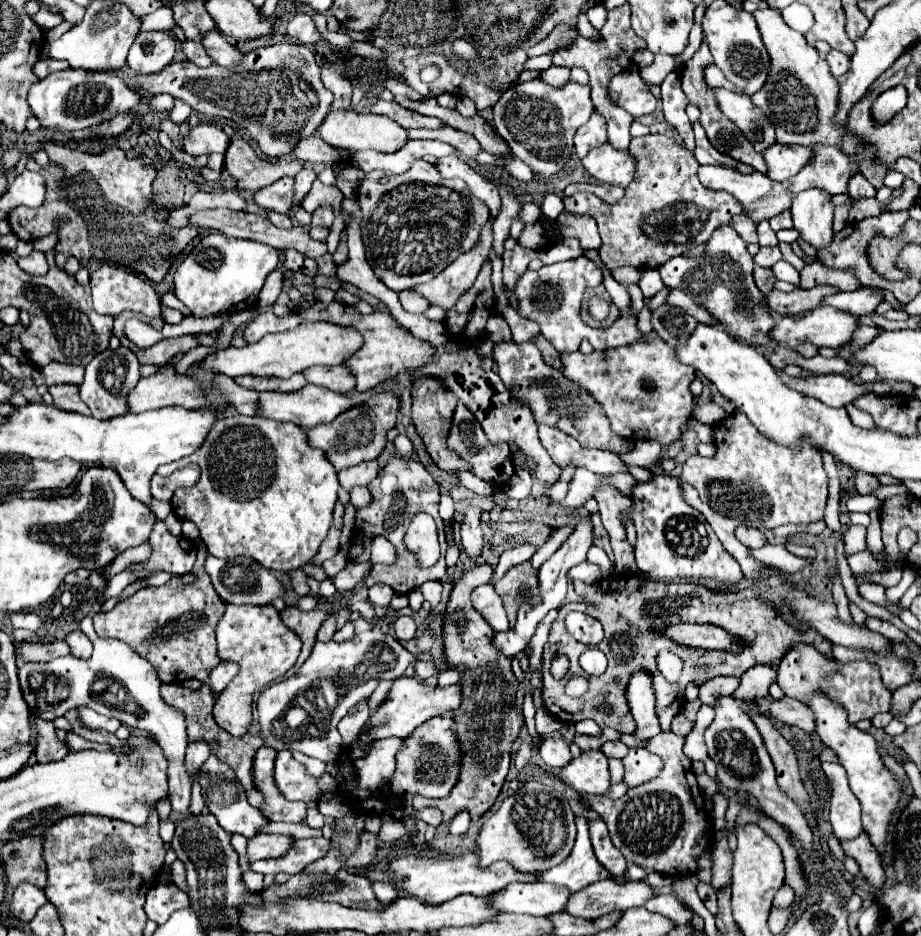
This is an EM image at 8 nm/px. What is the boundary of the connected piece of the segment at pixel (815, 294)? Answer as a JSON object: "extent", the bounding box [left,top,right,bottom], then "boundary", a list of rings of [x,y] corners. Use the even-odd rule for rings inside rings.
{"extent":[764,285,836,315],"boundary":[[[818,285],[812,289],[794,289],[792,293],[784,293],[778,289],[772,289],[764,295],[764,303],[768,303],[768,311],[778,315],[800,315],[804,311],[816,309],[822,301],[822,297],[836,293],[836,287]]]}

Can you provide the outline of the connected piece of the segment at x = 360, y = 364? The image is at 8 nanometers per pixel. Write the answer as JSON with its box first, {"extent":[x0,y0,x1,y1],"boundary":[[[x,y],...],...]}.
{"extent":[246,301,436,391],"boundary":[[[316,301],[314,307],[306,307],[306,309],[300,309],[300,311],[290,311],[284,317],[278,317],[274,311],[266,309],[266,311],[258,313],[258,317],[252,321],[252,325],[246,327],[248,343],[258,341],[260,337],[264,337],[268,333],[278,333],[278,331],[298,327],[302,321],[334,321],[334,323],[340,323],[342,327],[356,327],[356,331],[360,331],[360,335],[364,337],[362,347],[344,361],[344,365],[348,367],[348,371],[356,379],[356,391],[368,391],[372,387],[376,387],[378,383],[394,377],[400,371],[408,371],[408,369],[416,371],[416,369],[424,367],[426,363],[430,363],[436,355],[434,345],[430,345],[428,341],[420,341],[414,335],[410,335],[404,327],[400,327],[396,321],[392,321],[390,315],[378,313],[378,311],[370,313],[370,315],[360,315],[350,305],[344,307],[344,303],[336,303],[336,301],[332,301],[332,303]]]}

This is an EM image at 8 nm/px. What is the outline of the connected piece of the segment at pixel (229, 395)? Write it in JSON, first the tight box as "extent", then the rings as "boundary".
{"extent":[214,375,258,415],"boundary":[[[214,375],[214,387],[220,389],[222,397],[228,399],[228,403],[244,415],[256,415],[256,401],[258,401],[258,393],[250,391],[250,389],[242,389],[234,383],[234,379],[226,377],[226,375]]]}

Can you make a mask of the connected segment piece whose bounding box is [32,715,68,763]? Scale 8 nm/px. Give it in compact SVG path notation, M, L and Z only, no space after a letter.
M32 715L32 717L34 717L36 733L38 733L38 737L36 737L36 759L38 759L38 763L64 759L68 749L56 737L56 729L54 729L52 721L44 721L38 715Z

